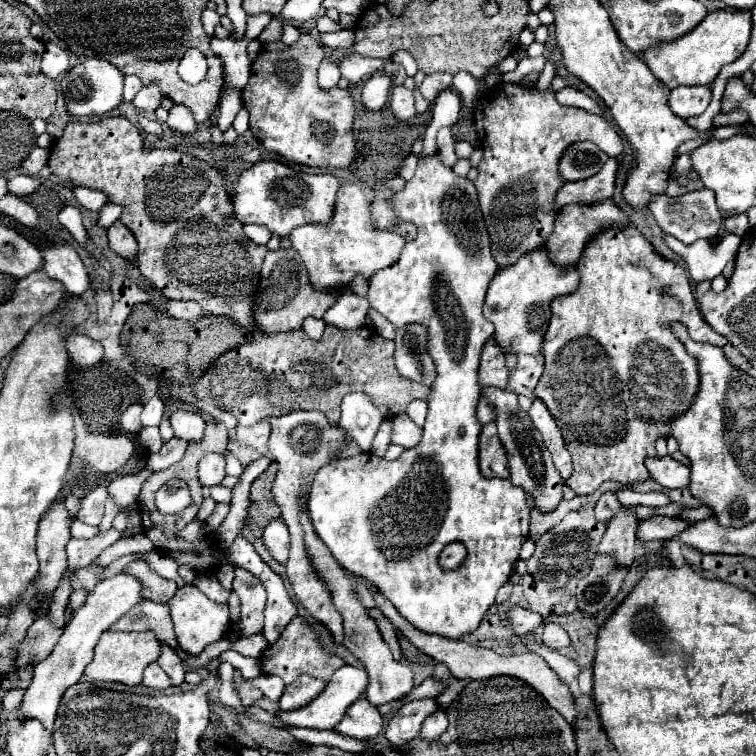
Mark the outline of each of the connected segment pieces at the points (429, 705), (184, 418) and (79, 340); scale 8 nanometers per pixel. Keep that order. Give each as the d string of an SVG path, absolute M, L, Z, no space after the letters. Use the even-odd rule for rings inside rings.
M423 698L423 700L413 700L403 704L393 714L393 718L385 728L387 740L395 746L397 752L405 752L407 742L421 736L421 724L425 722L425 718L435 714L437 710L439 704L435 698Z
M177 410L177 412L171 416L171 426L173 426L175 438L185 440L187 444L191 444L191 442L201 442L201 440L203 440L205 420L203 420L201 414L197 414L197 412Z
M71 334L67 338L67 350L69 350L71 362L75 366L83 366L83 368L91 368L91 366L99 364L103 358L101 344L87 338L85 334Z

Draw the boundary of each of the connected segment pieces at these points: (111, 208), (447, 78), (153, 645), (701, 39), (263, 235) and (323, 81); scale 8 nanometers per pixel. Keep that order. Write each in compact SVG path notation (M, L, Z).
M107 204L107 206L101 208L101 212L99 212L99 220L97 220L99 226L109 228L115 220L119 220L121 212L123 212L123 206L119 206L119 204Z
M447 72L429 74L429 76L425 76L423 84L419 86L419 92L421 92L427 100L435 100L437 94L439 94L443 88L449 88L449 86L451 86L451 80L453 80L453 76L447 74Z
M103 632L103 636L99 638L99 644L95 646L95 656L85 668L85 676L89 676L91 680L99 680L99 682L119 682L125 686L139 686L143 680L143 670L151 662L157 662L159 648L161 646L157 638L153 636L153 632Z
M717 10L707 14L695 30L687 32L687 36L681 36L679 40L671 40L669 44L653 44L647 48L643 54L645 64L649 70L667 86L667 88L677 88L681 84L693 86L693 84L711 84L719 70L737 60L751 36L751 12L729 12L729 10Z
M245 224L243 232L255 244L267 244L271 238L271 232L267 232L267 230L263 230L263 226L255 226L255 224Z
M323 60L319 66L319 86L323 90L329 90L333 86L337 86L341 74L339 74L339 62L335 60Z

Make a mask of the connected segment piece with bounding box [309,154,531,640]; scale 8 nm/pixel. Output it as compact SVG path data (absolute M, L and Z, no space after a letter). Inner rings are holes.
M433 154L431 158L427 160L419 160L417 164L417 172L413 176L413 180L407 182L405 190L397 192L393 196L393 206L397 210L397 214L405 220L411 220L419 234L417 234L417 240L413 242L407 242L399 260L391 266L391 268L385 268L381 272L377 272L369 284L369 302L371 306L381 312L383 316L389 318L389 322L395 326L395 328L403 328L407 324L423 324L427 328L427 352L429 356L433 358L435 362L435 368L437 368L437 378L435 382L431 384L431 392L427 396L427 404L429 404L429 412L427 412L427 422L423 426L423 436L421 436L421 442L413 448L407 448L403 450L403 454L389 462L385 458L379 458L371 452L363 452L359 456L353 456L353 458L341 458L341 460L333 460L329 462L327 466L323 466L317 474L315 474L315 480L311 484L311 492L309 492L309 514L311 514L311 520L313 520L313 526L315 526L315 532L317 536L325 542L325 546L331 550L333 558L339 562L341 568L345 568L347 572L351 572L353 576L359 576L359 578L365 578L371 582L373 588L377 588L395 608L397 612L409 620L415 628L427 632L427 634L437 634L437 636L445 636L445 638L453 638L453 640L459 640L461 636L465 634L471 634L477 630L479 622L483 620L483 616L487 614L487 610L495 604L495 594L497 590L509 582L511 578L511 570L513 570L513 564L517 562L519 558L519 550L521 550L521 544L527 540L529 536L529 506L527 506L527 500L525 500L525 492L521 488L515 488L511 484L511 480L507 478L485 478L479 470L479 434L481 434L481 424L477 422L475 418L475 410L477 410L477 402L479 402L479 396L481 396L481 386L477 382L477 370L479 370L479 358L481 358L481 348L483 344L493 336L495 328L491 322L485 320L483 316L483 302L485 302L485 294L487 294L487 288L489 288L489 282L493 280L493 276L497 274L499 266L495 264L493 256L491 256L491 240L487 236L487 228L485 228L485 222L483 222L483 216L481 216L481 208L479 208L479 200L477 200L477 190L473 186L473 182L469 182L467 178L461 178L457 174L453 174L451 168L443 166L441 164L441 158L439 154ZM451 542L461 542L467 546L467 556L465 560L461 562L459 568L455 570L441 570L437 558L441 554L441 550L451 544Z

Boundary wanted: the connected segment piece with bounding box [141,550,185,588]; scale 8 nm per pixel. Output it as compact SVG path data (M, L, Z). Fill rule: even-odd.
M151 550L151 552L143 554L141 560L147 562L147 566L149 566L155 574L175 581L179 588L185 585L184 580L177 574L177 562L173 562L173 558L169 558L169 556L161 556L159 550Z

